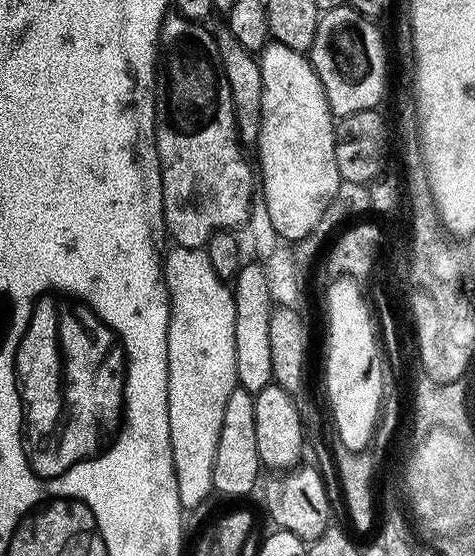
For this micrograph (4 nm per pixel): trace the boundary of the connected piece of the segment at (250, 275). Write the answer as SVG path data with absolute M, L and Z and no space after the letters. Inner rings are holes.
M247 262L239 269L233 281L235 294L235 378L238 387L256 394L272 383L271 351L269 350L269 318L273 311L273 297L266 278L264 265ZM272 303L272 304L271 304Z

